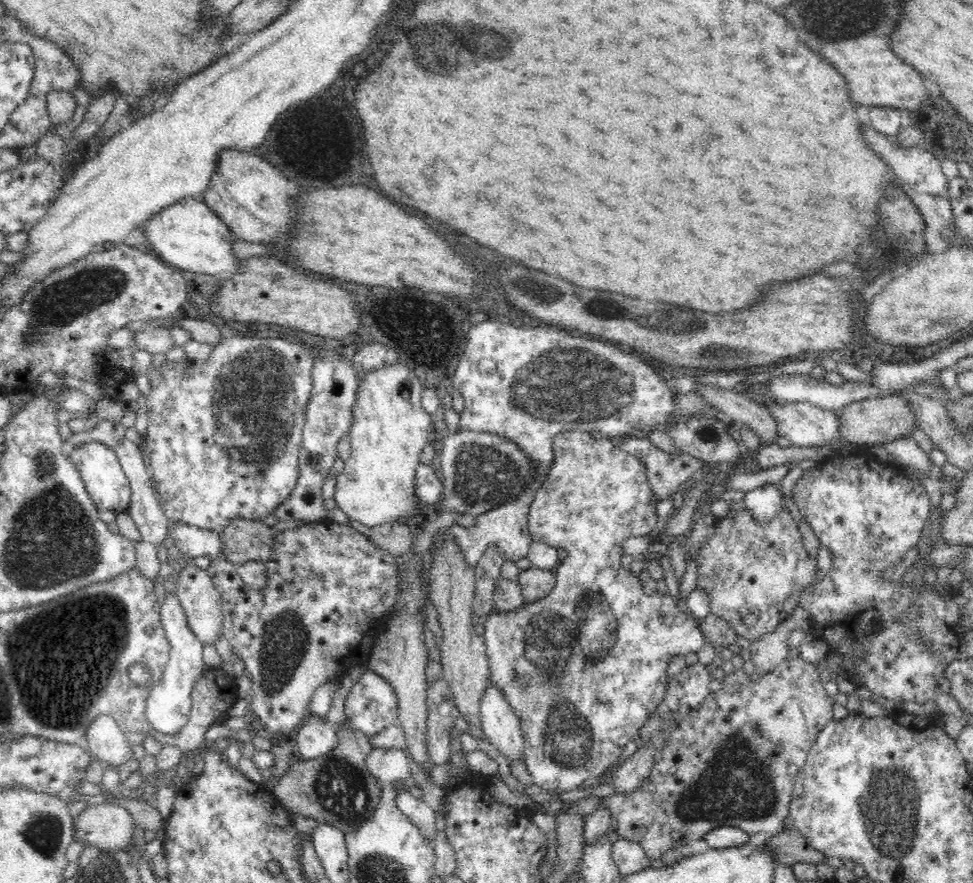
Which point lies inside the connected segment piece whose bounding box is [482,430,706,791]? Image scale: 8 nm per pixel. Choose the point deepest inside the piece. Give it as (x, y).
(583, 668)

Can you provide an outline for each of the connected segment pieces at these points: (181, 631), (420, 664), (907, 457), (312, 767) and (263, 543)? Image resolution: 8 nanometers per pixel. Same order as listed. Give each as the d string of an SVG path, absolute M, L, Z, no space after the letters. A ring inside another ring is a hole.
M175 593L164 596L161 605L161 620L166 637L169 641L169 657L164 676L158 680L147 698L146 716L152 723L152 727L164 734L177 733L187 722L192 706L192 692L198 678L202 678L202 672L206 669L202 659L203 644L198 641L196 635L188 628L186 617Z
M412 548L406 555L397 558L398 570L406 570L408 572L405 581L399 583L399 594L396 607L401 610L401 613L392 615L387 628L375 640L372 652L369 656L369 668L372 669L374 673L378 673L378 675L384 677L384 679L394 687L398 697L398 724L403 728L405 734L405 750L412 756L411 760L413 762L418 762L418 765L422 765L422 767L431 774L435 765L430 761L428 745L426 745L426 722L428 716L426 664L428 662L428 651L426 651L426 645L424 645L424 632L427 629L427 626L426 619L424 620L424 617L426 616L422 615L422 609L420 609L425 608L426 614L426 597L422 591L421 578L418 576L419 567L422 566L422 559L422 555L412 553Z
M909 435L884 444L886 452L904 466L918 469L934 480L947 480L940 466L934 466L917 442Z
M347 719L337 732L338 746L332 752L315 760L294 760L291 772L276 778L273 794L289 812L315 818L346 833L362 828L374 816L382 784L366 767L366 756L373 749L369 735L353 728Z
M234 518L220 535L227 547L225 559L234 566L249 561L266 563L272 555L274 540L280 534L280 531L266 526L262 521Z

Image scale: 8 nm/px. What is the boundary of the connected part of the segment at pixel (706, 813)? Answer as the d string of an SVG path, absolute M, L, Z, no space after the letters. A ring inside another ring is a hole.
M800 657L794 659L784 659L778 666L770 672L762 673L757 681L752 681L750 676L744 673L742 669L734 669L733 673L724 676L722 688L711 692L698 708L692 710L684 719L668 734L668 740L662 750L662 758L658 764L655 764L640 788L636 788L630 794L614 794L606 797L597 797L590 794L587 798L579 799L569 808L569 812L577 812L582 816L590 816L598 806L605 806L611 816L615 817L619 837L626 838L632 842L638 843L651 859L661 858L662 854L671 848L678 848L700 840L707 835L713 828L723 826L734 827L747 832L755 837L773 837L784 831L784 820L789 815L790 801L793 795L794 781L799 774L801 767L806 764L806 759L815 736L828 724L834 720L833 704L834 697L830 696L818 679L818 663L804 662Z

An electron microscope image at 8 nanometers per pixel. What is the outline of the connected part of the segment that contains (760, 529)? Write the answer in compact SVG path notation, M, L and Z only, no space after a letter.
M784 505L781 512L769 524L758 525L756 520L758 519L750 515L746 506L740 513L730 511L724 520L718 518L709 541L693 554L698 564L697 586L710 597L709 611L726 620L739 636L750 641L774 632L779 622L787 617L782 608L786 598L798 598L808 585L818 582L818 560L808 557L799 527L788 508Z

